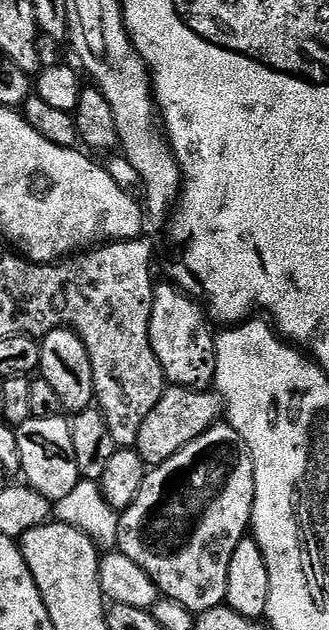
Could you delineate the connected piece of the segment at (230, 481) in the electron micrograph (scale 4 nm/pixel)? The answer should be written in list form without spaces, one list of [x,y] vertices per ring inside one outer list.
[[[214,424],[173,458],[148,471],[137,498],[120,515],[118,551],[143,568],[166,599],[188,608],[192,614],[208,612],[226,601],[229,562],[233,562],[233,550],[248,535],[254,501],[255,475],[246,442],[230,424]]]

